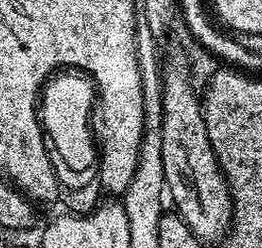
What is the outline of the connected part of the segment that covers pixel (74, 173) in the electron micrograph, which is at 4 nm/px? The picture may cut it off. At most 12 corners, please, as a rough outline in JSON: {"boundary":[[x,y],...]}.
{"boundary":[[75,71],[42,88],[38,119],[62,188],[99,175],[96,88]]}

